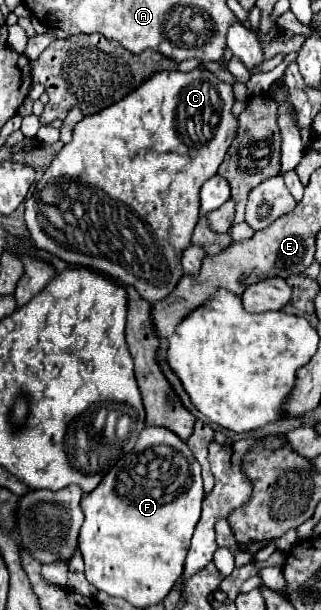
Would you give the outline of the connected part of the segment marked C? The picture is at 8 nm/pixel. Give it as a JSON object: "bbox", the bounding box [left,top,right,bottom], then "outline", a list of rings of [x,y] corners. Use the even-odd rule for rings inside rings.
{"bbox":[24,67,238,301],"outline":[[[196,67],[194,71],[190,73],[180,73],[180,71],[174,71],[174,73],[158,73],[158,75],[152,75],[148,79],[148,83],[142,83],[142,87],[138,87],[138,91],[134,95],[128,95],[128,99],[122,99],[122,103],[114,103],[114,107],[108,107],[106,111],[100,111],[98,115],[90,115],[90,117],[84,117],[80,123],[76,123],[74,127],[74,137],[68,145],[62,147],[62,151],[56,155],[56,159],[50,163],[50,171],[48,173],[48,183],[54,185],[56,189],[60,189],[64,193],[64,197],[40,197],[38,193],[26,201],[26,213],[24,213],[24,219],[26,219],[26,225],[28,225],[28,231],[30,231],[30,237],[34,241],[34,245],[42,251],[50,251],[52,255],[58,255],[58,259],[66,261],[66,263],[74,263],[74,265],[82,265],[82,267],[90,267],[90,269],[96,269],[96,271],[102,271],[102,273],[108,273],[112,275],[114,279],[118,279],[120,283],[124,285],[132,285],[136,287],[136,291],[140,293],[140,297],[144,297],[146,301],[158,301],[158,299],[164,299],[178,283],[178,277],[182,277],[182,265],[180,265],[180,257],[182,257],[182,251],[184,247],[190,245],[190,237],[192,237],[192,231],[198,223],[198,209],[200,209],[200,187],[206,179],[210,179],[212,175],[216,175],[234,135],[236,135],[236,129],[238,129],[238,121],[236,117],[230,113],[234,105],[234,95],[232,95],[232,85],[228,83],[222,83],[218,77],[210,75],[210,71],[202,69],[202,67]],[[58,199],[68,199],[68,207],[62,211],[58,207]],[[42,207],[56,207],[60,211],[60,221],[50,221],[46,217],[46,213],[42,211]]]}

